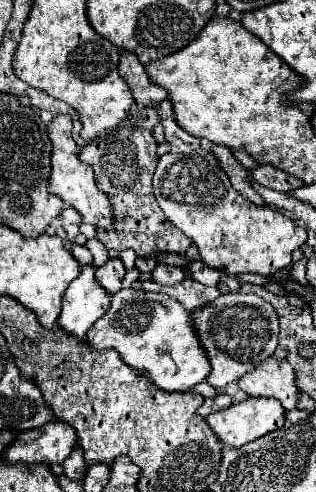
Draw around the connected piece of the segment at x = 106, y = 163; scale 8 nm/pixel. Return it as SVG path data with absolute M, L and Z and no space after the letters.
M118 129L104 137L98 137L78 151L82 163L94 169L96 185L112 201L112 217L116 217L112 229L98 233L96 239L104 243L110 259L118 259L122 251L134 249L138 257L156 257L158 253L180 253L184 255L192 241L178 231L158 207L152 193L152 175L158 165L156 141L146 129Z

